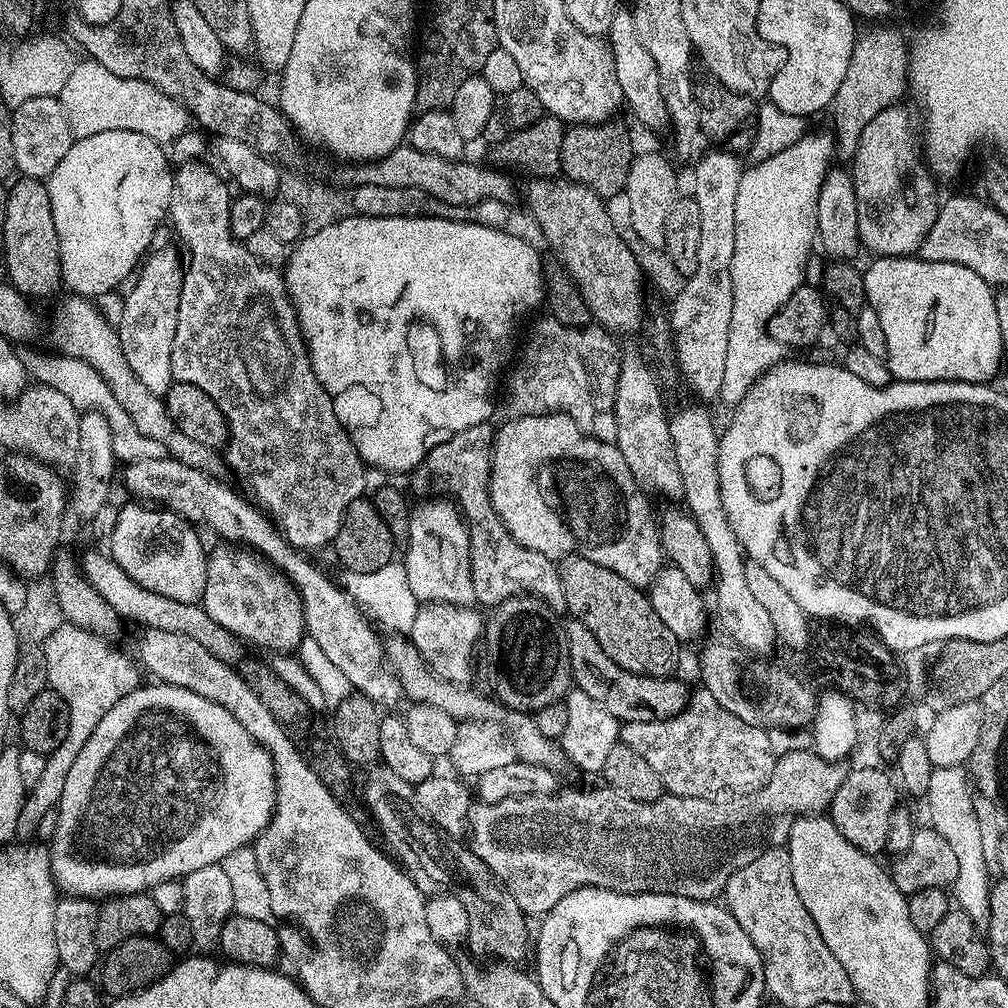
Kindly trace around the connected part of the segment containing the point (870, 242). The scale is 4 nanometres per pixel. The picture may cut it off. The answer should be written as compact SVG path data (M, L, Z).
M904 106L887 108L866 122L862 138L858 138L858 150L850 161L850 175L854 182L854 198L858 202L858 234L861 245L877 257L912 256L926 238L938 211L936 184L933 173L918 151L918 144L912 141L908 129L908 112Z

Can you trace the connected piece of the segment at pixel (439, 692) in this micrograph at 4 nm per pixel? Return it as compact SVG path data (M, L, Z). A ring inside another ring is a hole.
M394 639L398 640L387 641L386 660L401 684L403 695L409 701L438 706L438 710L446 710L446 714L450 714L457 722L488 722L493 719L491 716L502 712L501 705L495 699L487 700L482 693L475 692L474 687L452 684L450 681L436 676L424 661L423 654L415 648L410 639Z

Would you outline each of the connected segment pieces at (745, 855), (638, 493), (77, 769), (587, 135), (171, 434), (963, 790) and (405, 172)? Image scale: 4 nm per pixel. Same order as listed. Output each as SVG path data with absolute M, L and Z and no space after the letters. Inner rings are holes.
M791 750L783 753L777 759L774 770L770 774L770 782L758 790L754 790L745 796L734 796L730 800L703 800L702 798L686 798L685 796L673 796L665 794L660 799L655 800L653 804L638 802L621 792L615 792L614 789L607 786L599 786L593 792L563 792L557 791L555 794L537 794L535 796L505 796L504 799L493 804L477 803L470 813L470 847L474 854L478 856L489 867L490 872L496 876L496 879L504 885L504 889L513 896L514 902L525 917L543 918L548 915L566 894L570 894L579 888L608 888L611 892L661 892L662 894L674 894L675 896L685 896L695 900L711 901L723 893L724 887L728 885L728 879L738 870L742 870L758 854L762 854L768 848L778 848L787 845L788 835L794 826L794 822L802 816L814 816L824 814L832 807L832 799L842 786L845 776L848 775L850 768L847 763L839 760L824 760L815 752L798 752Z
M555 412L549 416L518 416L508 418L508 421L501 428L497 427L495 429L492 442L492 483L488 485L492 495L492 505L497 514L502 518L504 525L510 530L512 537L522 546L553 558L563 558L571 556L573 553L585 556L590 558L590 562L598 562L602 566L614 570L614 574L626 578L626 582L630 582L636 588L641 590L647 589L656 575L659 574L666 560L664 549L661 548L657 517L652 517L652 508L648 505L649 497L630 474L630 466L626 466L626 458L622 458L622 454L615 443L608 441L607 444L604 440L595 440L594 437L588 435L592 434L589 434L585 429L579 428L570 417L563 416L560 412ZM543 516L548 516L548 521L545 522L544 528L540 525L540 519ZM544 532L548 535L549 541L544 540Z
M151 683L126 694L106 710L102 722L94 726L94 734L86 738L86 746L78 750L78 758L74 758L70 774L66 774L66 786L54 812L56 829L50 839L52 878L61 893L85 898L111 898L127 896L129 892L148 892L158 886L158 882L180 880L194 870L202 870L202 866L220 864L234 850L249 847L272 821L272 812L276 808L276 775L268 751L244 729L234 714L230 714L230 710L218 706L218 702L210 702L210 698L202 698L202 694L194 694L194 690L186 690L182 686Z
M617 122L603 124L578 124L569 127L562 138L560 171L575 184L594 190L601 198L616 196L628 186L630 166L634 159L632 136Z
M68 294L68 297L56 308L52 316L52 344L61 356L71 356L73 361L83 362L87 367L93 368L98 375L110 386L114 398L118 398L118 406L130 414L130 422L138 426L138 430L146 438L154 438L163 446L165 453L171 459L182 462L191 468L198 468L201 472L209 474L219 473L222 468L222 456L217 449L206 446L202 442L194 442L194 438L182 434L176 423L170 418L167 403L161 397L138 382L138 374L130 370L130 362L126 362L126 354L120 345L120 333L95 308L91 299Z
M959 767L935 768L930 776L930 786L926 803L928 803L929 825L942 834L946 842L953 849L958 861L958 877L952 887L952 898L955 905L970 918L978 929L984 930L989 922L989 892L992 877L988 874L988 860L986 858L986 841L979 829L977 811L974 810L972 788L965 771Z
M403 144L386 157L375 160L366 167L359 167L362 169L358 168L354 176L363 184L394 189L420 189L452 206L470 206L482 201L506 202L511 205L515 201L516 188L512 185L513 177L507 171L489 165L482 167L466 161L444 159L438 155L418 151L409 144Z

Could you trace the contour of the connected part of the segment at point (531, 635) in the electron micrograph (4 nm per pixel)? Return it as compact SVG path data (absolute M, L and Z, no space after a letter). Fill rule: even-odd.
M514 594L509 600L503 600L502 603L495 605L491 612L492 617L488 616L483 625L482 644L488 647L488 660L500 670L500 680L504 683L504 688L494 693L495 699L505 709L513 708L511 711L516 714L531 714L542 706L561 703L574 684L570 670L568 639L561 617L550 610L546 601L527 594Z

